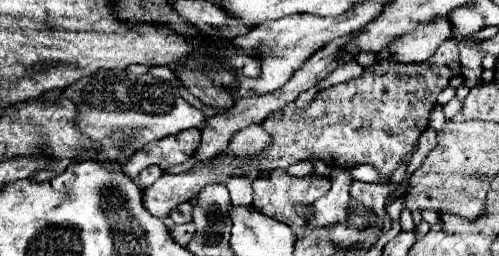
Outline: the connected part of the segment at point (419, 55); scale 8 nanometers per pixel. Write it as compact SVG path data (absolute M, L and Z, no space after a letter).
M434 17L432 21L418 23L412 33L406 33L392 41L390 53L400 63L422 63L428 61L440 43L450 39L454 33L454 25L448 17Z

